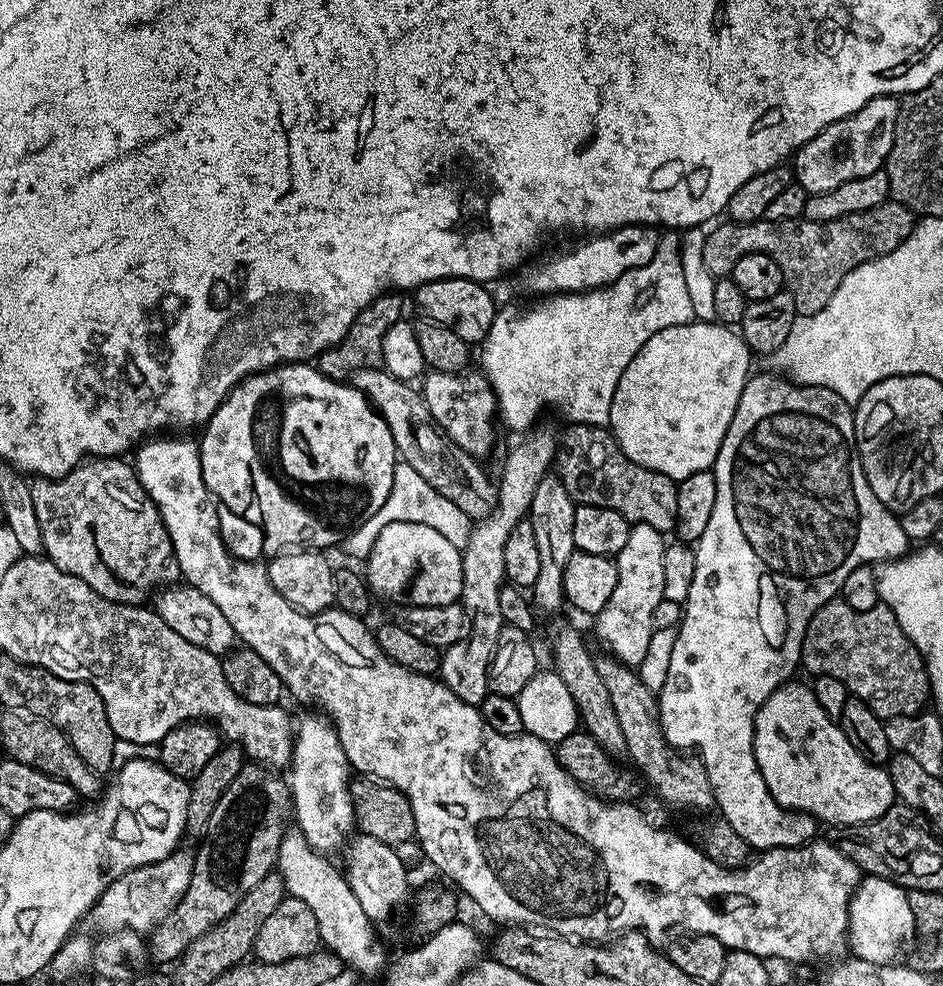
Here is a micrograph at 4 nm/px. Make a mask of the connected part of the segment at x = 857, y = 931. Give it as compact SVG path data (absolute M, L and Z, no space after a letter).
M865 875L848 901L848 938L857 960L882 966L905 963L916 942L914 910L910 910L908 892L889 880Z

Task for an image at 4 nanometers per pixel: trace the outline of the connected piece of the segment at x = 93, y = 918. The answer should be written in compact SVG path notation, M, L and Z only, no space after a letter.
M177 850L153 864L138 866L114 880L88 911L83 925L93 934L116 932L129 928L141 934L151 933L172 912L173 906L186 894L192 877L191 851Z

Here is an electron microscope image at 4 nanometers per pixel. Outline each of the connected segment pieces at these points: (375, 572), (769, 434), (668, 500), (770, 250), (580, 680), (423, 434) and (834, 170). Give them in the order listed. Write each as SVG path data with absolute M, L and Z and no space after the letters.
M390 522L378 534L377 541L374 542L373 549L366 559L366 566L372 571L370 587L377 597L385 596L388 600L400 600L403 596L408 596L408 604L422 606L446 606L459 601L463 584L462 564L461 549L456 548L442 534L438 534L433 527L419 525L418 522Z
M749 375L746 386L742 390L742 398L738 398L738 410L734 410L730 430L726 430L726 438L722 438L722 446L718 450L718 458L714 465L718 486L718 498L714 498L714 514L710 514L710 522L706 525L702 538L695 545L694 582L690 582L690 594L683 605L682 619L676 628L674 650L670 653L670 666L666 669L666 682L662 682L658 693L660 728L664 732L666 742L674 749L695 750L698 753L710 778L715 807L717 809L720 807L719 815L726 822L730 822L730 826L734 826L738 834L742 834L742 838L752 850L797 848L803 844L812 843L818 836L816 817L808 816L805 812L794 812L791 808L782 808L770 794L758 770L756 760L752 757L754 722L758 710L764 705L766 698L774 694L776 688L793 679L792 671L800 664L800 647L810 618L826 602L837 599L842 582L846 582L850 570L863 564L875 565L877 562L897 560L910 548L906 530L902 530L900 525L900 516L882 502L878 502L874 490L870 490L870 482L866 482L866 474L862 470L860 461L860 451L856 448L853 405L847 404L841 396L834 394L834 390L829 388L806 388L783 375L772 375L776 376Z
M573 423L567 427L558 436L554 472L577 505L606 506L610 510L618 510L629 525L654 526L654 530L665 534L675 529L678 518L677 481L666 474L658 474L658 470L630 462L607 427Z
M891 198L884 200L870 210L858 210L858 214L846 214L846 218L834 218L834 222L810 222L803 218L798 220L755 220L754 222L717 223L713 232L709 231L702 246L702 262L706 262L706 270L714 278L731 277L734 266L738 266L738 258L748 252L761 252L774 262L778 262L782 270L785 289L794 298L797 316L813 316L830 302L830 294L842 286L842 278L850 274L858 266L871 260L890 254L890 250L898 250L906 238L910 238L912 229L916 227L917 217L906 206L902 206Z
M556 620L548 628L548 636L552 639L551 667L566 683L571 697L574 698L576 709L579 710L581 727L588 732L602 749L612 756L623 755L627 748L622 728L618 726L618 716L614 712L613 703L605 682L599 677L594 656L588 653L584 636L572 624L564 620Z
M383 367L363 368L350 378L353 388L359 390L372 407L390 426L390 434L394 438L394 446L399 459L414 468L444 498L454 502L472 522L477 522L491 514L496 504L497 485L484 473L479 459L467 454L455 454L449 460L444 460L444 452L453 451L454 445L445 433L437 428L428 413L428 407L423 395L416 392L407 380L399 380L384 371Z
M875 96L862 110L826 126L795 153L794 180L808 193L834 190L850 178L862 178L885 167L894 142L901 101L894 96Z

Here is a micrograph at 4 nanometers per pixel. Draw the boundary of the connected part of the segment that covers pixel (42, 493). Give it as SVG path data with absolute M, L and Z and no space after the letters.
M88 458L76 465L72 471L59 478L36 478L31 481L32 501L34 502L34 514L38 516L38 530L42 530L42 542L44 543L43 555L52 560L61 568L62 571L68 572L71 576L77 576L90 590L94 590L102 598L113 600L115 604L139 605L148 596L151 588L155 590L163 589L165 586L172 586L181 579L180 567L176 551L172 545L170 534L164 525L162 514L158 506L150 498L150 494L140 485L140 480L136 477L135 467L131 463L127 464L124 458Z

